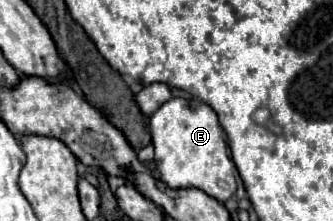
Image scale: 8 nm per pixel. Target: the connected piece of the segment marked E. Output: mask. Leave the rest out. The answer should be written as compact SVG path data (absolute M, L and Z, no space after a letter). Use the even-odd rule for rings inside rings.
M173 97L151 115L149 129L155 145L157 171L167 187L197 187L221 203L235 195L235 165L227 157L227 143L217 113L207 103Z

